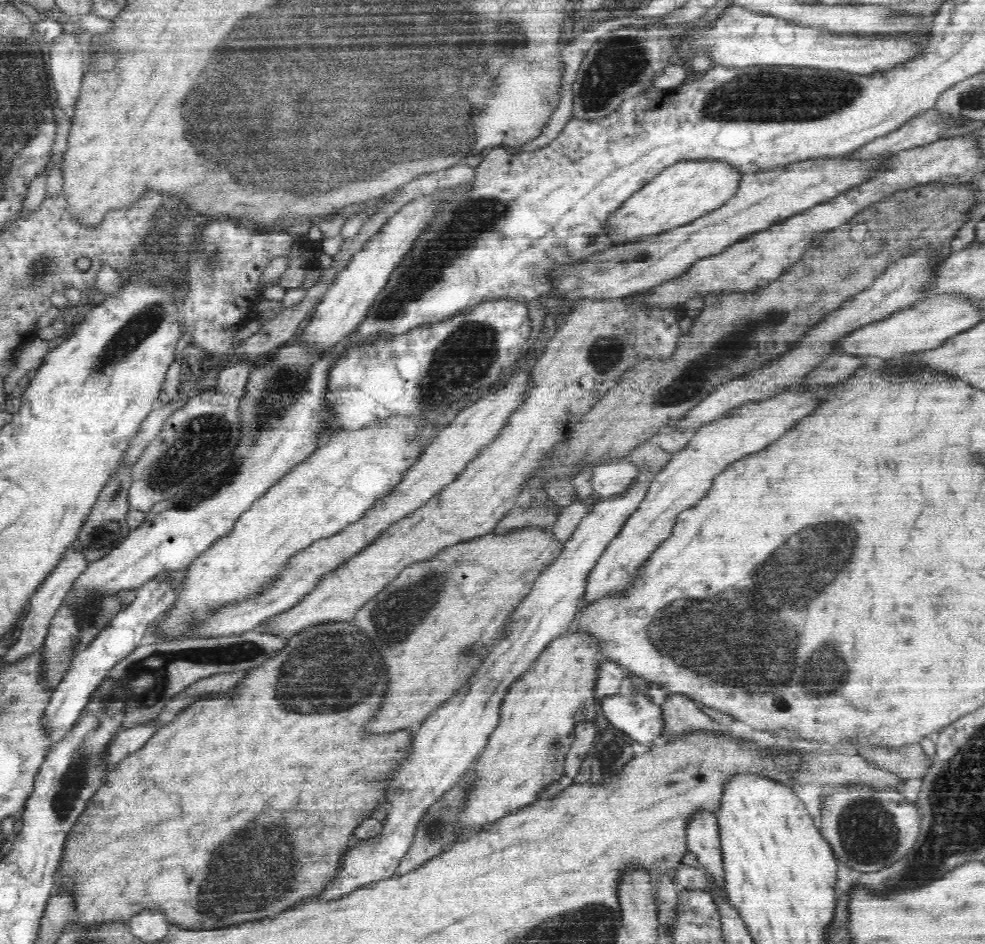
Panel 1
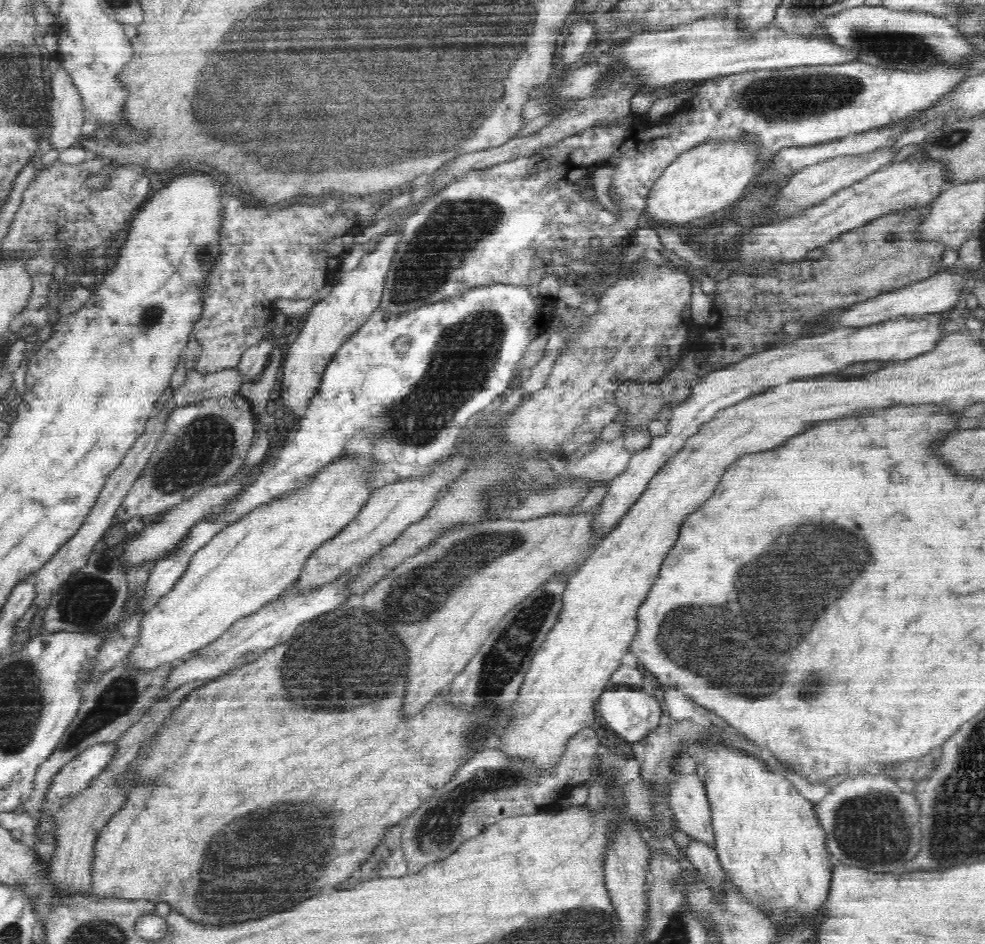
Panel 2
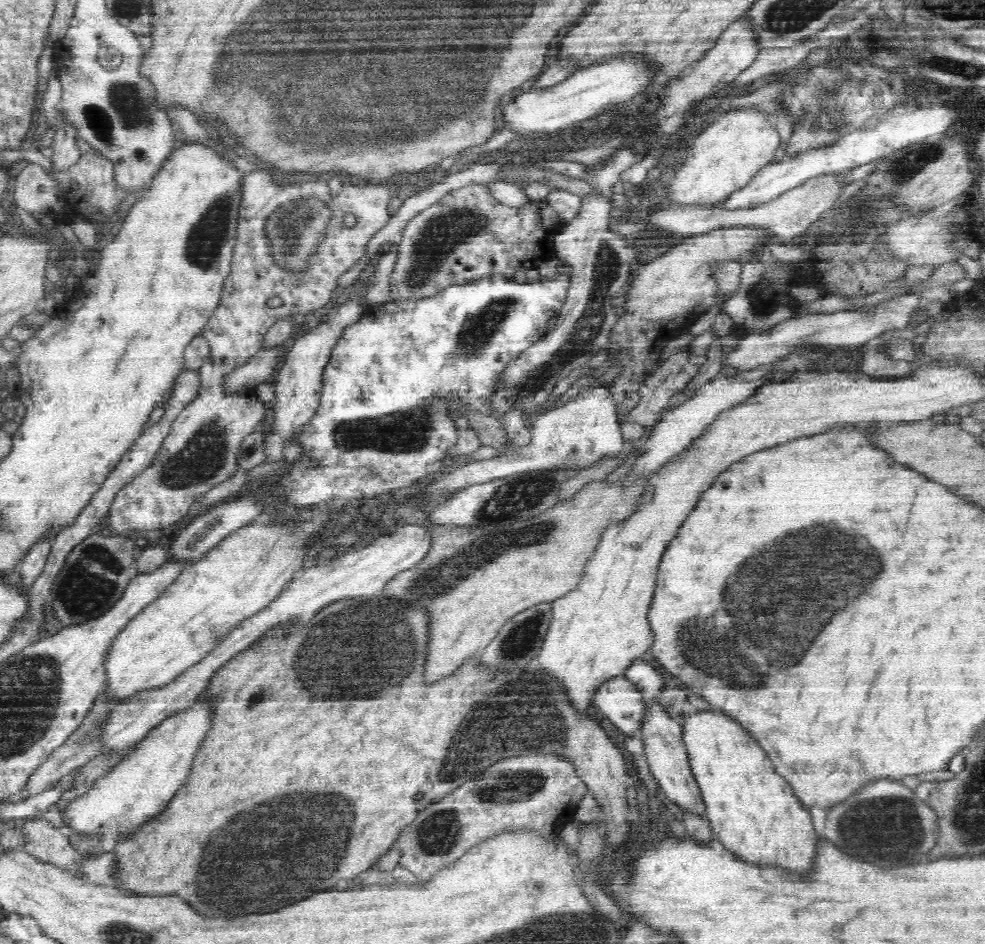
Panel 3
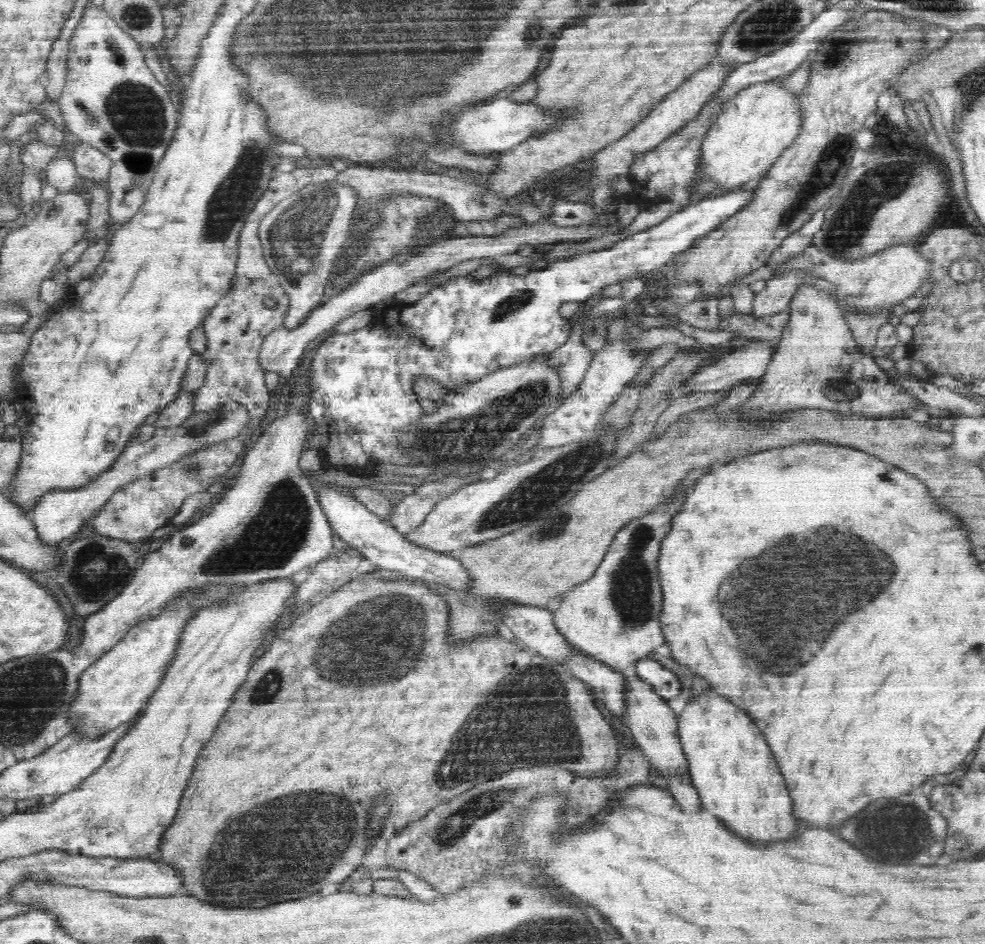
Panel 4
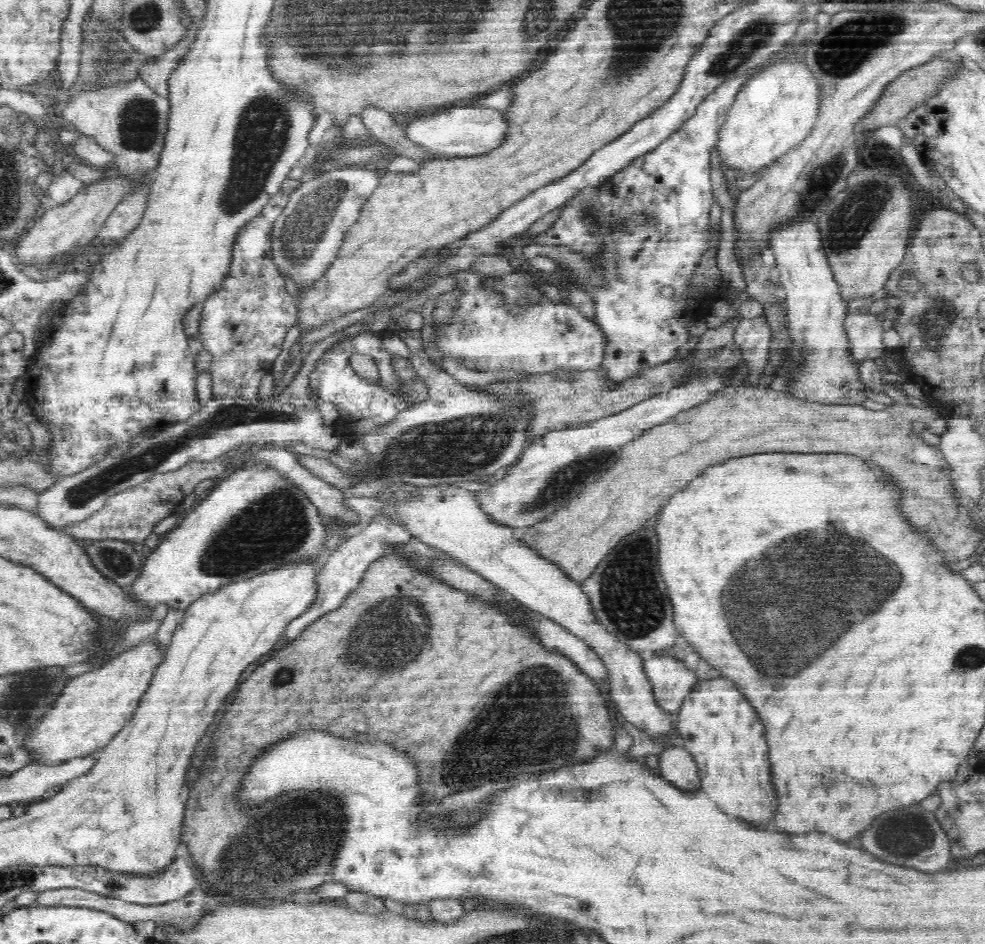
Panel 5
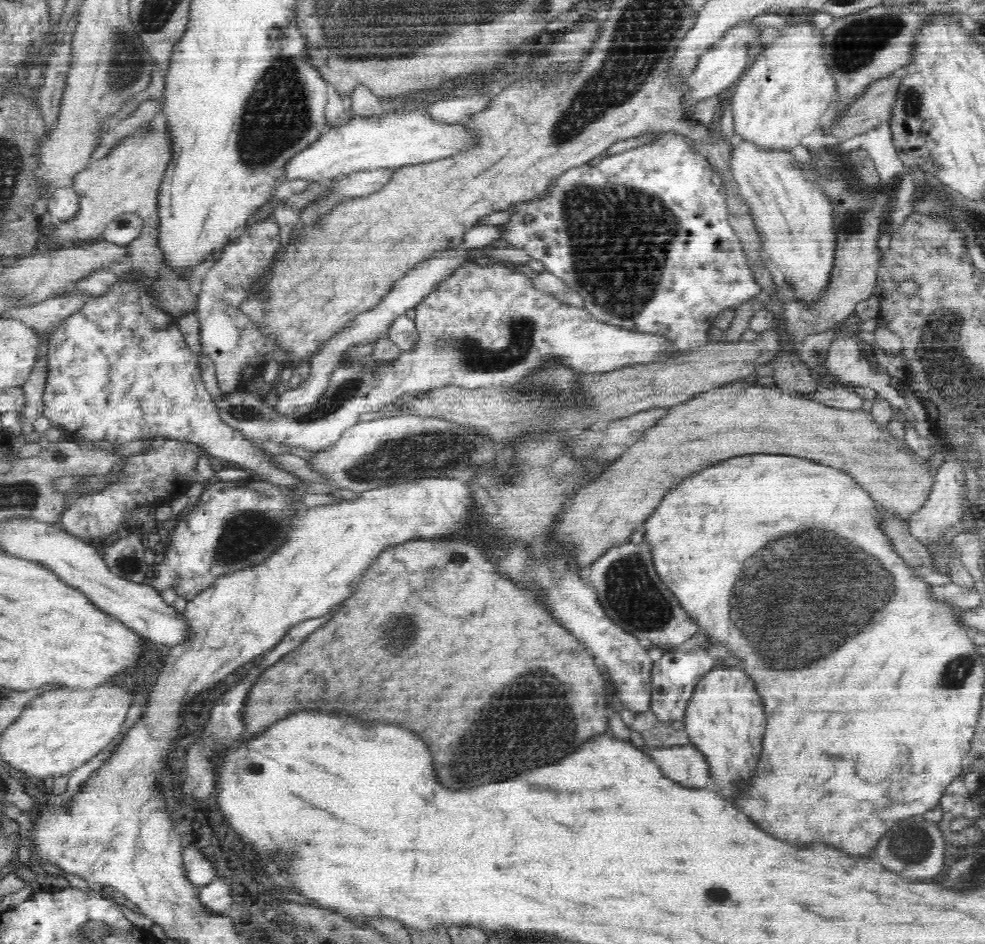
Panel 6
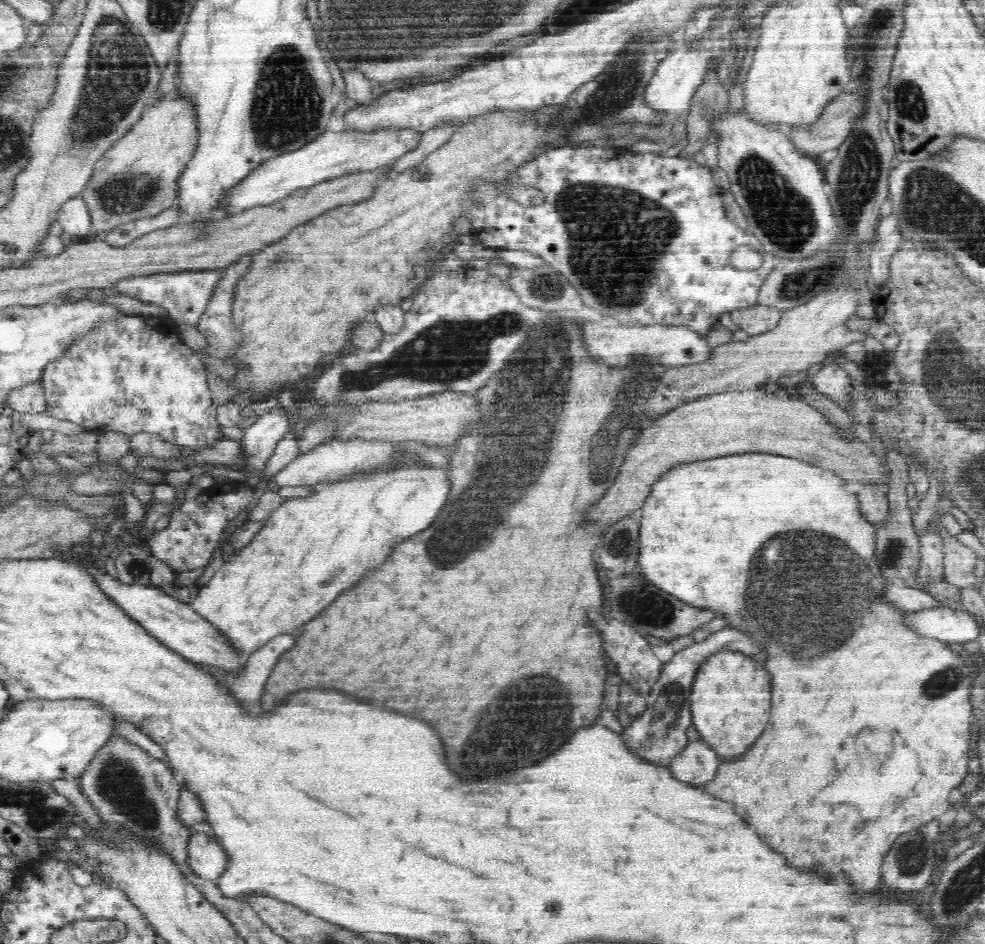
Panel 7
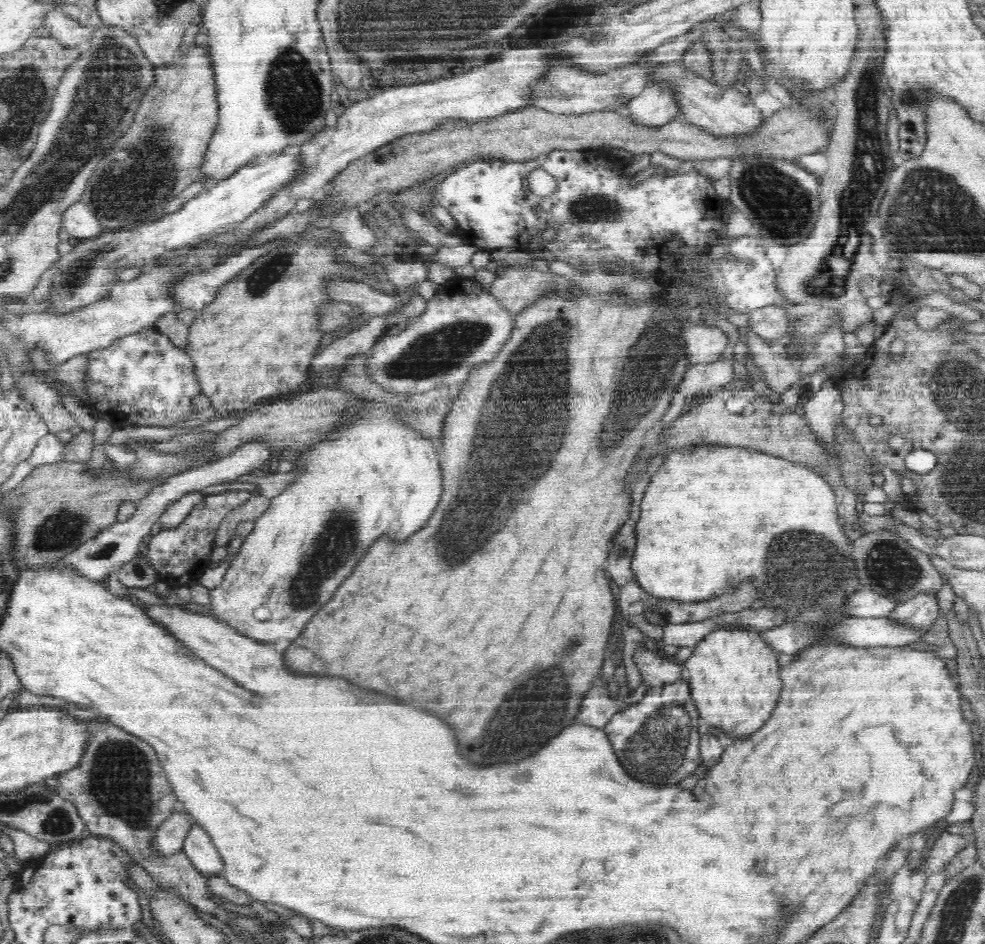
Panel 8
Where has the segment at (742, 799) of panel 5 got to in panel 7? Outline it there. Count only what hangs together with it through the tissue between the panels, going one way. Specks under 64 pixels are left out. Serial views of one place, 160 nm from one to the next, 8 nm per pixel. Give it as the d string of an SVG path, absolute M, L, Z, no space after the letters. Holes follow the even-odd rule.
M724 651L710 657L701 666L691 692L691 724L700 735L699 740L704 740L704 743L711 747L721 764L736 762L738 758L746 755L746 752L754 746L754 742L760 738L760 734L766 730L768 714L770 714L768 674L759 663L742 654Z

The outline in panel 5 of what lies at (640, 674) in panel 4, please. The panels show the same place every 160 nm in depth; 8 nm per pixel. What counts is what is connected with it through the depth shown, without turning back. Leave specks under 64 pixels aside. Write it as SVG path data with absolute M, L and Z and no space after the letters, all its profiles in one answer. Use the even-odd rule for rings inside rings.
M654 654L649 659L643 658L642 668L653 686L653 695L658 704L664 710L676 714L680 706L682 706L684 698L688 698L688 694L694 686L693 683L696 681L696 675L691 670L688 670L688 667L684 666L681 661L660 656L659 654Z

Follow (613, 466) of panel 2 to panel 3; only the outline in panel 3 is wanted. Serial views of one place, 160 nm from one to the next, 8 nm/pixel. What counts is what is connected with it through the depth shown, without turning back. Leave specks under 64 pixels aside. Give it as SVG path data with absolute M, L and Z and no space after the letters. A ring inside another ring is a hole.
M594 388L586 391L574 402L562 408L538 414L530 421L531 442L516 454L501 455L490 459L474 460L454 470L450 476L430 488L431 504L453 495L457 490L476 484L484 484L497 478L527 473L530 471L576 471L584 470L604 459L618 458L625 449L620 417L616 416L615 403L606 389Z

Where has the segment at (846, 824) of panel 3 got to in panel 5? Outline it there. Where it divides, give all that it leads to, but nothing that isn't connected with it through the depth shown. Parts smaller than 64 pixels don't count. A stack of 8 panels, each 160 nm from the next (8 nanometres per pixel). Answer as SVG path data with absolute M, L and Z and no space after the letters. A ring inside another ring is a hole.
M910 804L898 810L888 810L880 816L876 816L868 830L864 830L858 836L860 846L870 852L872 856L888 862L888 864L898 864L898 866L910 866L914 868L914 864L918 864L918 870L924 872L934 872L930 868L926 868L928 864L924 864L930 856L948 851L949 840L947 832L942 829L935 812L930 812L926 808L922 808L920 804Z

